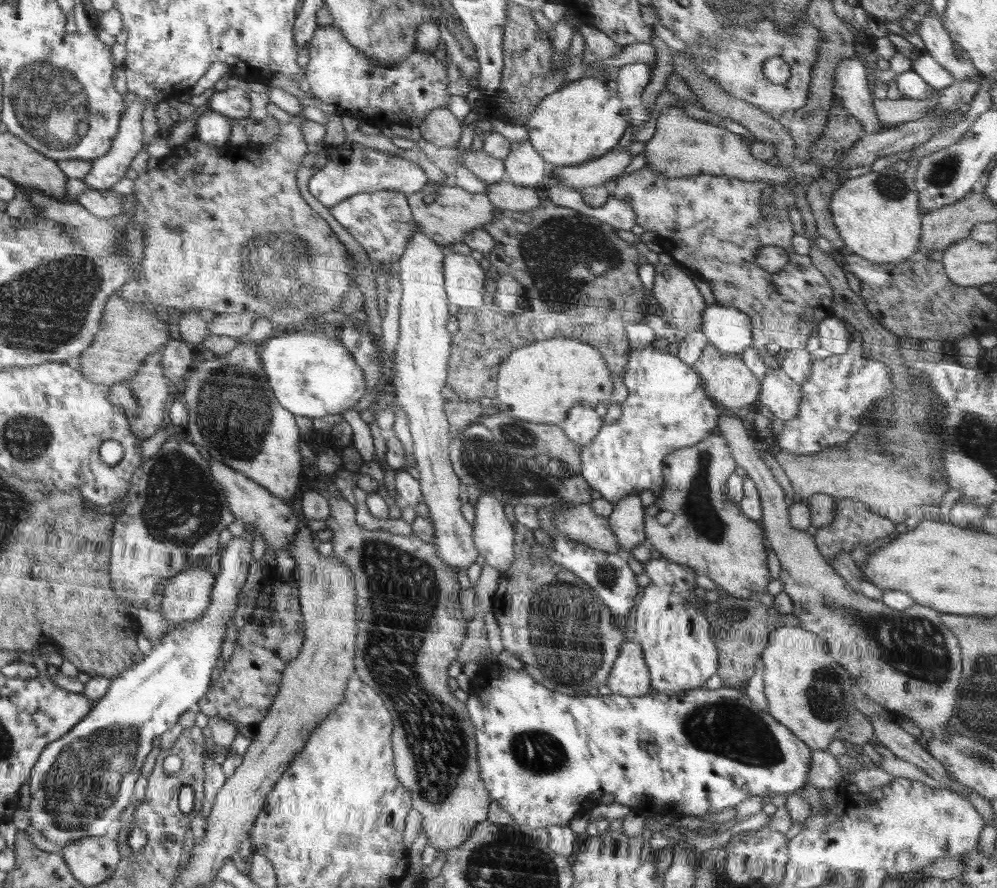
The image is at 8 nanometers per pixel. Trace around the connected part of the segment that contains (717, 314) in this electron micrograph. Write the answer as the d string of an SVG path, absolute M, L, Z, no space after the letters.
M712 304L701 317L700 330L722 355L738 355L752 347L752 321L740 310Z

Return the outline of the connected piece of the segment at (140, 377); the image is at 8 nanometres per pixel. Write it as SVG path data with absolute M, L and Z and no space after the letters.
M160 351L152 353L145 358L144 364L137 370L130 381L118 383L111 388L112 395L115 396L116 402L124 407L125 414L129 417L130 425L134 433L141 438L147 439L153 437L164 420L164 408L168 400L168 386L164 382L164 366L160 366Z

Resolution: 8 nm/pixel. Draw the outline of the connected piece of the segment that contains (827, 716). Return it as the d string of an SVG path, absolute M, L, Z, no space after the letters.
M783 626L774 629L768 639L767 647L762 651L761 658L764 664L763 683L767 702L764 710L805 742L812 751L826 750L835 740L842 723L850 718L849 712L856 709L852 701L851 690L854 681L851 674L829 654L825 640L802 627Z

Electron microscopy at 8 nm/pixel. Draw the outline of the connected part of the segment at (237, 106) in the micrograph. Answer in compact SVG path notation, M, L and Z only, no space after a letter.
M244 86L214 92L208 100L207 107L232 118L248 116L248 112L252 108L250 98L244 92Z

